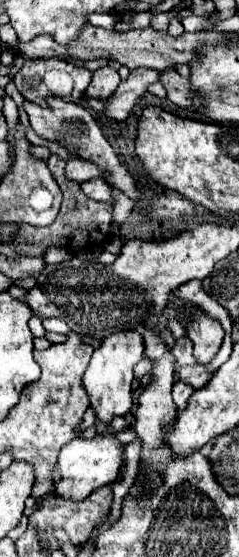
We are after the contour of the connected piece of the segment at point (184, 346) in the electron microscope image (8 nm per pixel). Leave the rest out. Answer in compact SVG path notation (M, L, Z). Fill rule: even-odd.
M183 337L176 340L176 346L172 348L172 354L176 356L178 364L195 364L196 360L193 356L193 344L188 337ZM182 358L182 360L178 360Z

